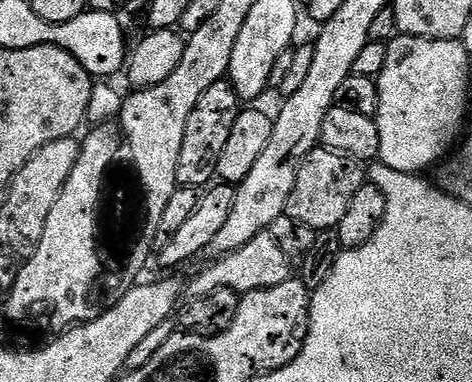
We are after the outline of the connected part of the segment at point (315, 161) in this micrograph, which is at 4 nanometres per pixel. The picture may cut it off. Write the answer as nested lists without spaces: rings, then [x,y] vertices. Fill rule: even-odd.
[[[318,146],[301,163],[301,169],[295,178],[295,190],[291,190],[291,198],[287,198],[285,215],[295,218],[295,222],[303,222],[303,226],[318,230],[336,229],[337,224],[343,222],[343,214],[347,214],[355,193],[365,183],[367,168],[362,161]]]

